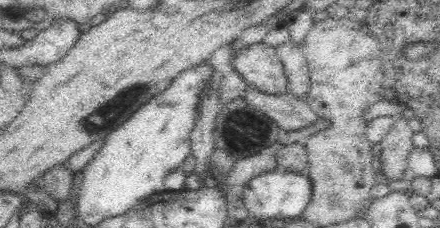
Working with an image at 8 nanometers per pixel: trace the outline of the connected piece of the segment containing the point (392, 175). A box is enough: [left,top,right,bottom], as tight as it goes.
[378,115,414,182]

